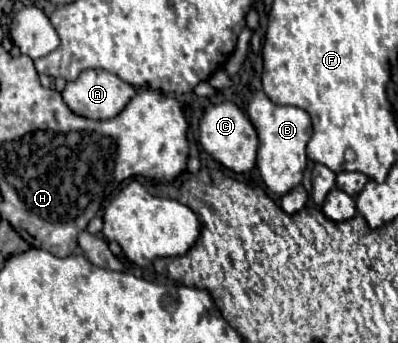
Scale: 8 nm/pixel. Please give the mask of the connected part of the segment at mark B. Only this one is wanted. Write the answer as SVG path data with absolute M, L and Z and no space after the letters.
M257 91L247 107L247 115L251 123L255 125L259 133L259 153L257 153L257 169L261 173L261 179L265 185L277 193L277 195L287 195L291 189L295 189L301 179L303 171L307 165L307 155L305 147L307 141L313 135L311 129L311 117L307 111L299 107L285 107L285 105L275 105L269 101L269 97L263 91Z

